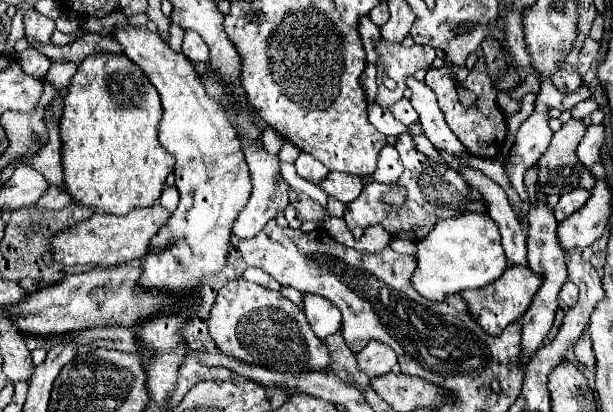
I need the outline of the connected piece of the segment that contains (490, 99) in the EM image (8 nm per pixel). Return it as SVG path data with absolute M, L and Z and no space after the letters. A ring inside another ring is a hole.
M480 58L474 64L474 68L470 70L470 76L464 82L456 82L446 70L430 68L426 74L426 84L436 92L440 110L446 118L446 124L450 126L450 130L454 132L458 140L464 142L466 150L472 156L494 158L502 150L502 144L504 144L504 138L506 138L506 116L498 108L498 102L496 102L498 90L492 86L492 80L490 80L486 66L484 66L484 58ZM458 88L466 88L466 90L474 92L476 102L470 104L470 106L464 106L458 100Z

